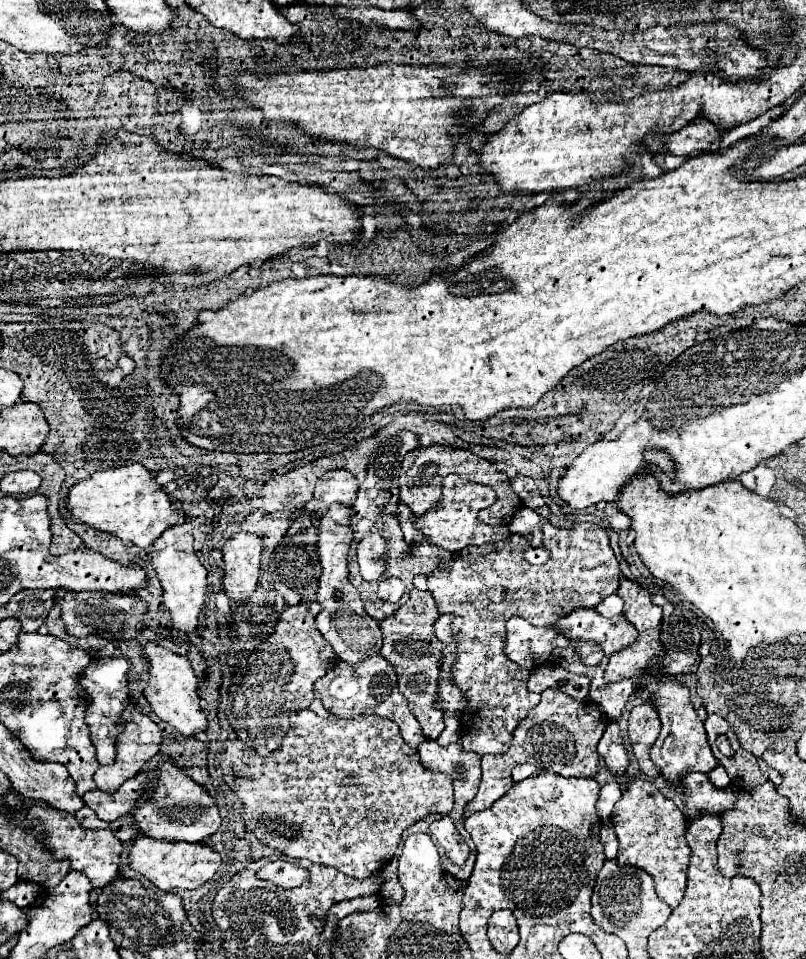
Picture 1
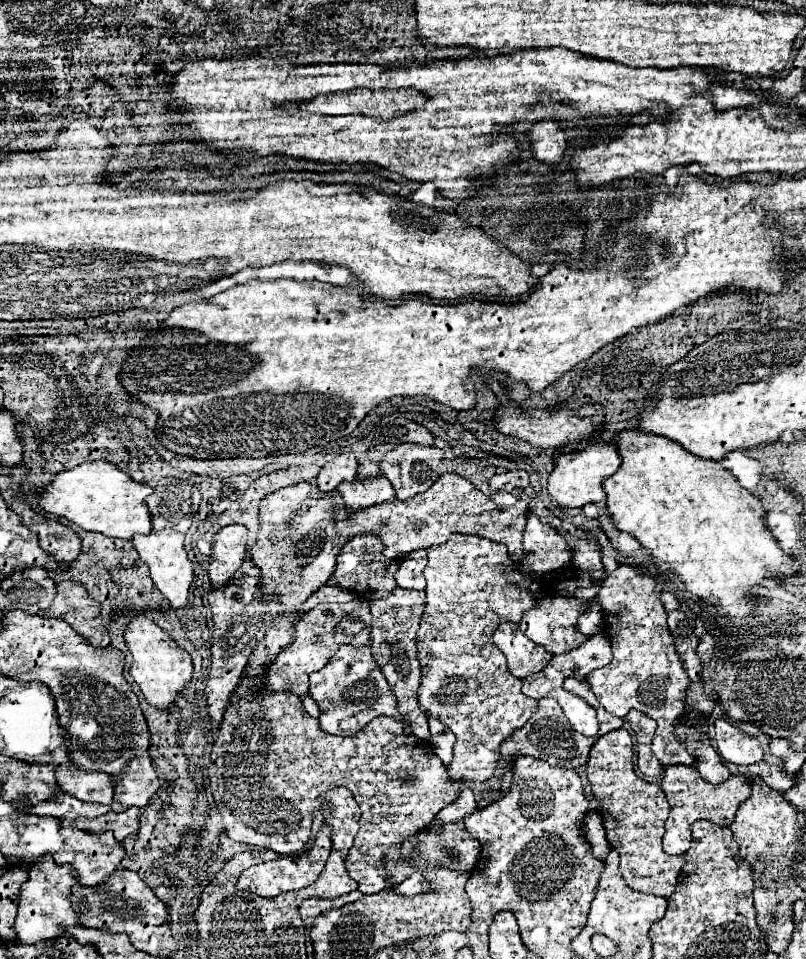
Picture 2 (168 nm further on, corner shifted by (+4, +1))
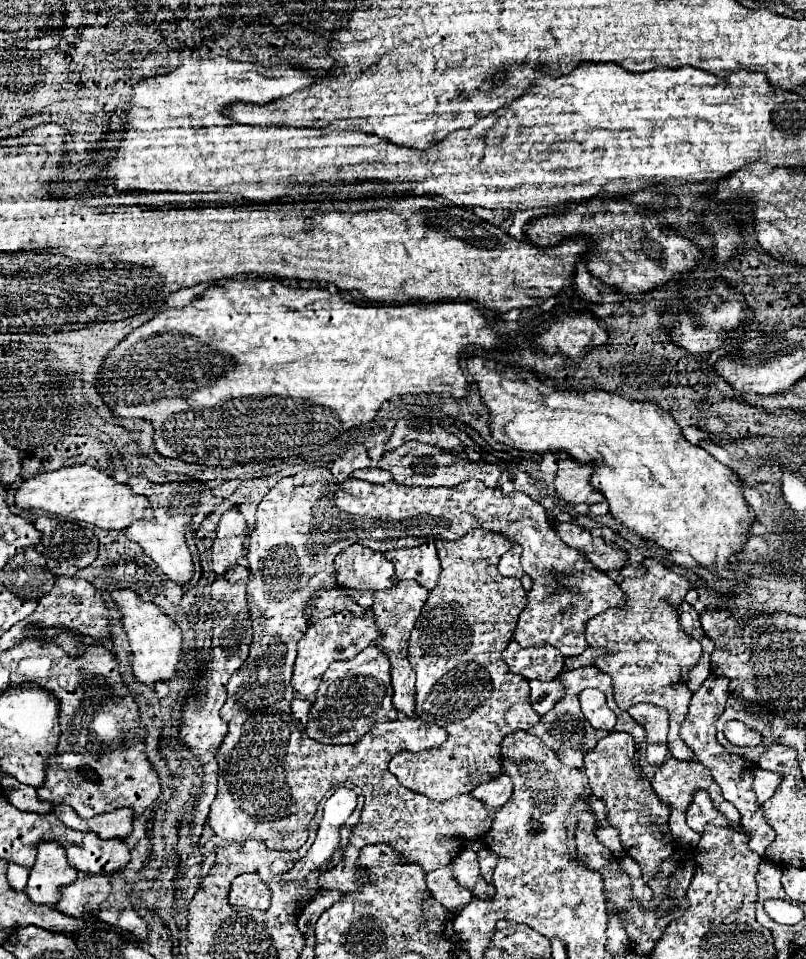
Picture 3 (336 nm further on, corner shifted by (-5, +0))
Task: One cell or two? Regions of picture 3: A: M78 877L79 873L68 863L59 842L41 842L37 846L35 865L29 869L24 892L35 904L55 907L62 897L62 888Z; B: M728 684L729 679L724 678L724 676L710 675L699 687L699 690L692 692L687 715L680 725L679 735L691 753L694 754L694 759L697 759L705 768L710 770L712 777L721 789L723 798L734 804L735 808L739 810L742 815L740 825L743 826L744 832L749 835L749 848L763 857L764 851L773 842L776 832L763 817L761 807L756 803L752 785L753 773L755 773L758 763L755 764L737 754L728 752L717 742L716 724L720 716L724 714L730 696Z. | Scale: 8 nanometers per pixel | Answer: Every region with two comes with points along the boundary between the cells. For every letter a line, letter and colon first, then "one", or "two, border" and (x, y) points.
A: one
B: one

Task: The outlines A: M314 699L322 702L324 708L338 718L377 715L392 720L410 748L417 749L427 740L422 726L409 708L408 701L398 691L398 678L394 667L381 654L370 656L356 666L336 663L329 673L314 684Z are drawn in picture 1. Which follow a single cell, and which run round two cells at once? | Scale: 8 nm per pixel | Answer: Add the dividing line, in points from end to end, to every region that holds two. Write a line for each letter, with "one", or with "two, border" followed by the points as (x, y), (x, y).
A: one

